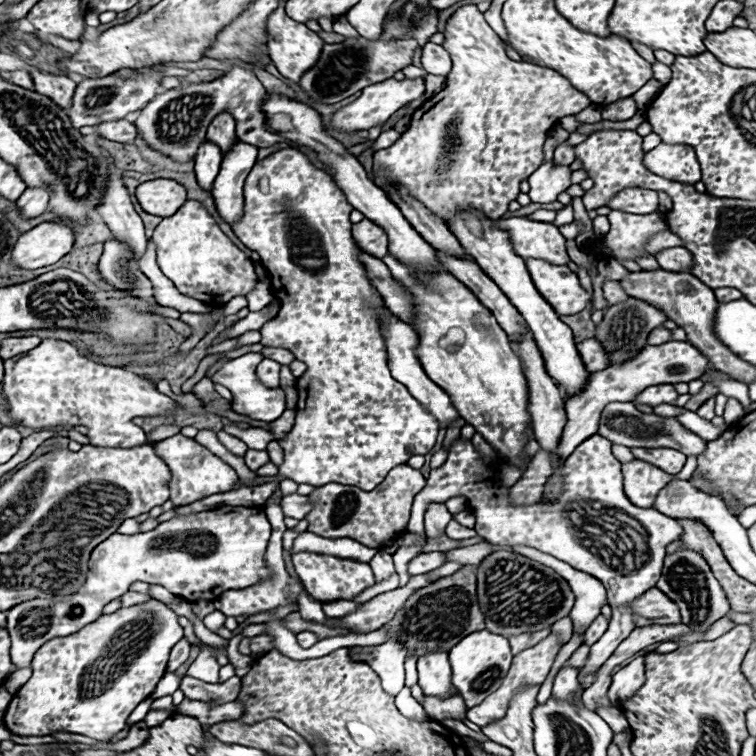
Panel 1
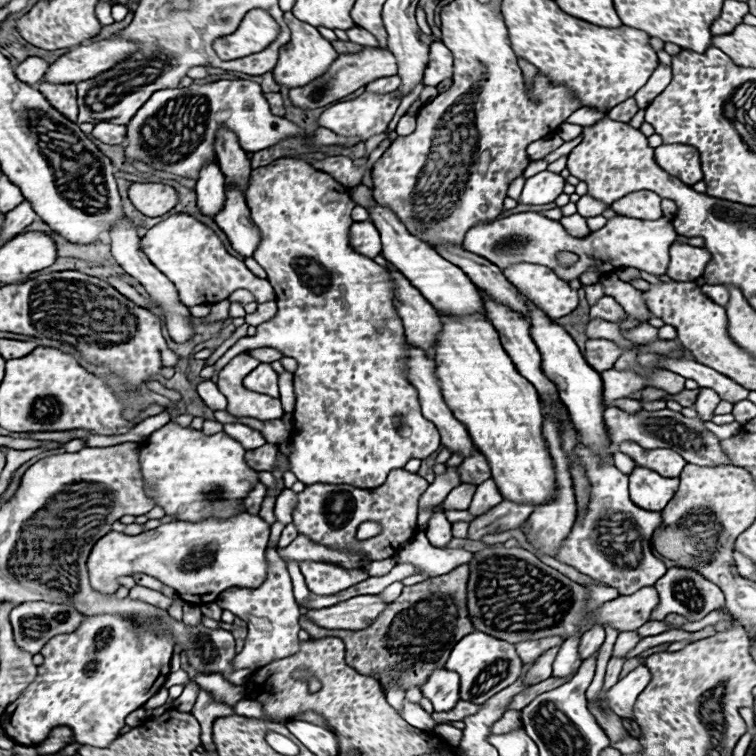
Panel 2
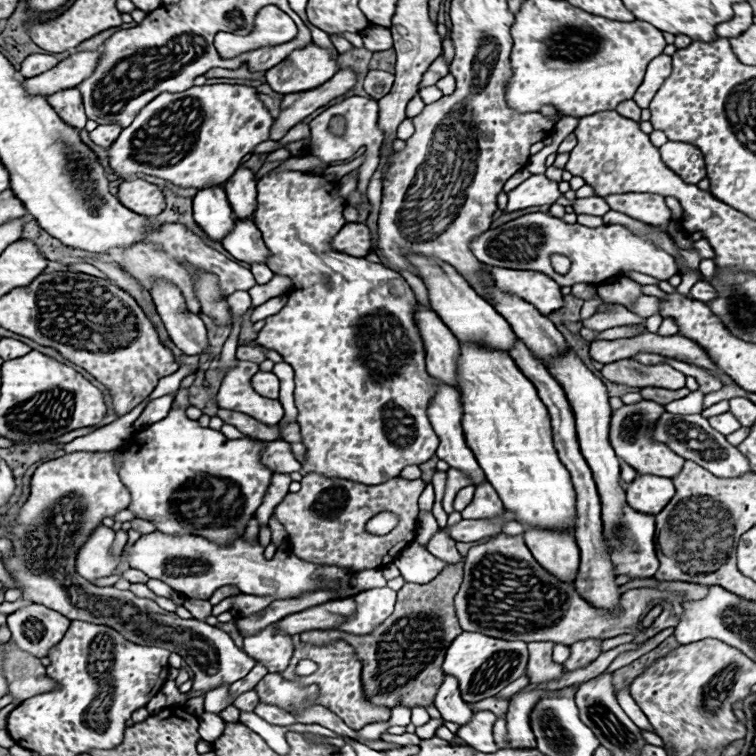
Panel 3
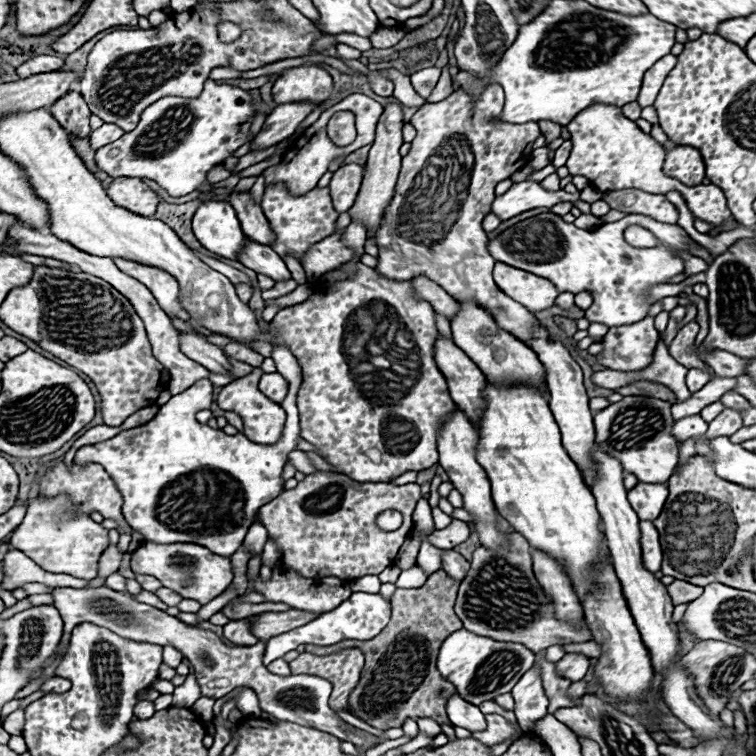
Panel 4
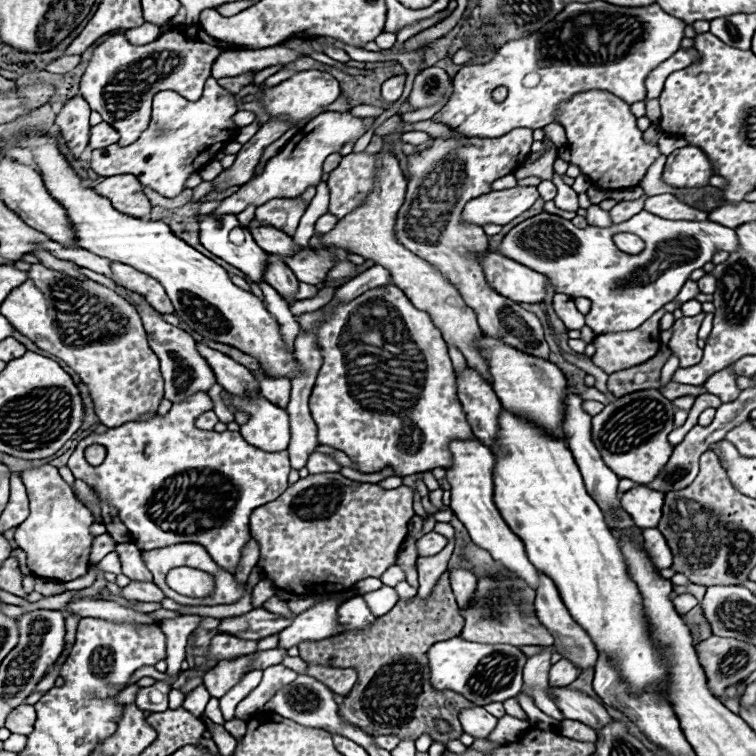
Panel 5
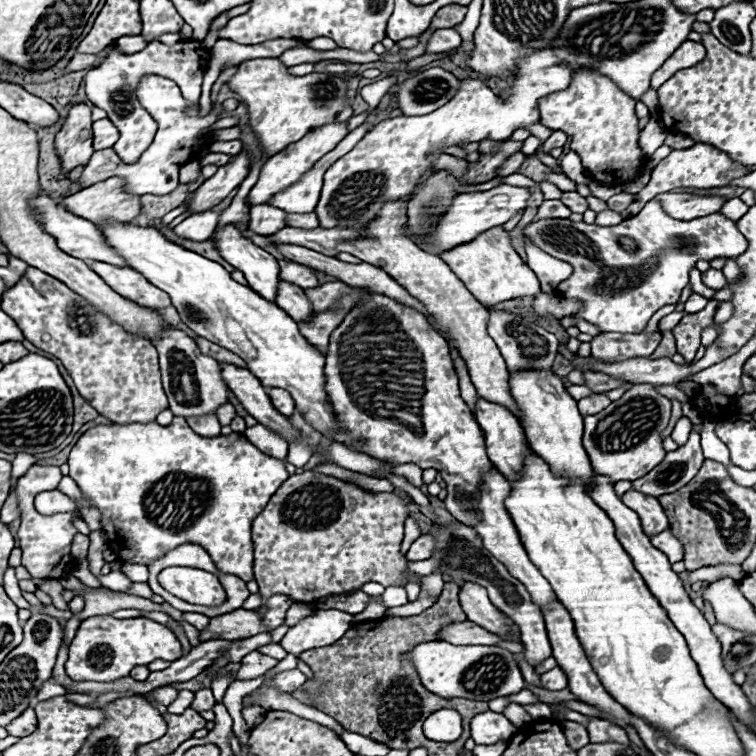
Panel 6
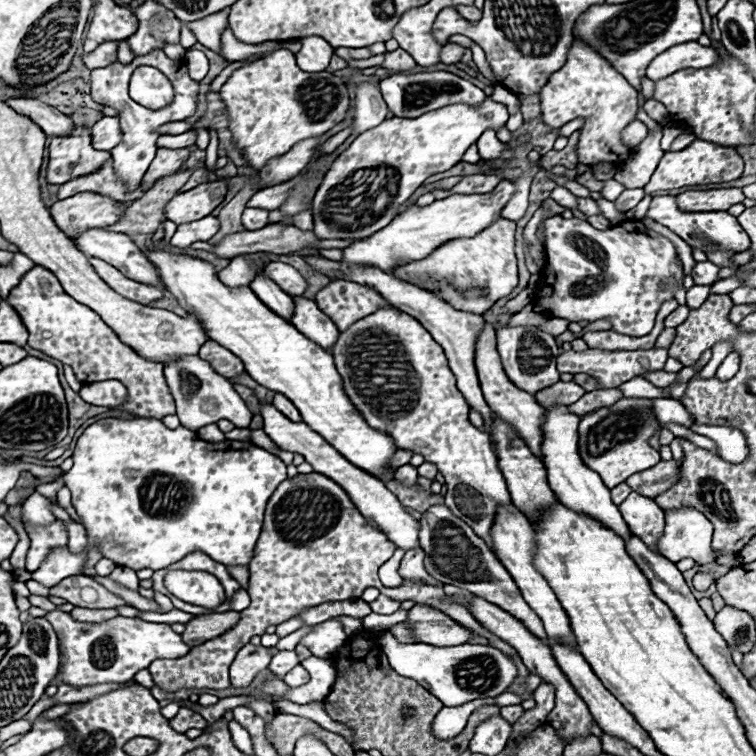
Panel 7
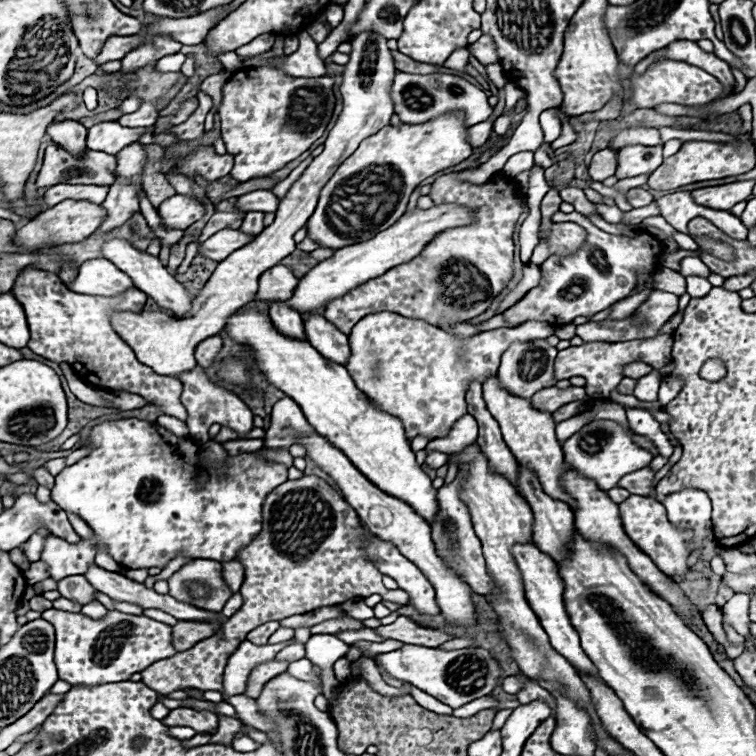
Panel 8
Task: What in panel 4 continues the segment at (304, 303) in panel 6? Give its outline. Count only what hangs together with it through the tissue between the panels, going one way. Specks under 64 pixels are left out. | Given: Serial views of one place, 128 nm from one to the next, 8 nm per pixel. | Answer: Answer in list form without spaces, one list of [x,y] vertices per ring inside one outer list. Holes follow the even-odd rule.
[[[246,238],[246,248],[242,250],[240,262],[246,268],[252,268],[258,274],[270,276],[274,282],[284,282],[284,280],[292,278],[286,264],[284,264],[284,260],[270,246],[254,244],[248,238]]]

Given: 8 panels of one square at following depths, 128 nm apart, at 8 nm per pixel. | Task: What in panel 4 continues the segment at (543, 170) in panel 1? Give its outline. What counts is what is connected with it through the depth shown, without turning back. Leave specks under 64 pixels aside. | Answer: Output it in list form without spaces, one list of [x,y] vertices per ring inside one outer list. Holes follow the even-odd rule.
[[[524,180],[524,182],[512,184],[512,188],[506,194],[496,196],[492,200],[490,212],[496,214],[500,220],[508,220],[508,218],[518,216],[518,214],[522,214],[526,210],[532,210],[532,208],[540,208],[540,206],[552,208],[558,202],[580,200],[580,193],[570,194],[564,192],[564,190],[546,192],[542,186],[538,190],[538,186],[540,184],[532,182],[532,180]]]

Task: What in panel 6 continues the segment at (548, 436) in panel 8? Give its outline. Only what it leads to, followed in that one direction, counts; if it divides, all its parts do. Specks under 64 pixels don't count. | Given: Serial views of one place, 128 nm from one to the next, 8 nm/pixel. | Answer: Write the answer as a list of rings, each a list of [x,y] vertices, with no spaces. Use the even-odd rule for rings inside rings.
[[[406,198],[396,200],[392,204],[384,204],[382,212],[378,214],[378,220],[374,224],[368,224],[364,230],[344,230],[344,228],[314,228],[314,230],[302,230],[302,228],[290,228],[284,226],[274,234],[268,234],[268,238],[274,244],[298,244],[316,252],[326,252],[326,256],[336,256],[338,252],[348,252],[360,260],[366,260],[368,264],[378,264],[384,272],[394,276],[398,284],[402,284],[410,294],[418,296],[434,314],[438,326],[446,332],[446,336],[452,340],[452,344],[458,348],[460,356],[464,358],[472,384],[476,386],[476,392],[480,398],[500,404],[508,408],[516,418],[522,416],[516,400],[510,394],[510,372],[494,344],[488,336],[488,318],[490,312],[474,296],[466,290],[466,286],[450,272],[450,268],[438,258],[422,252],[412,240],[408,240],[402,232],[406,224]]]

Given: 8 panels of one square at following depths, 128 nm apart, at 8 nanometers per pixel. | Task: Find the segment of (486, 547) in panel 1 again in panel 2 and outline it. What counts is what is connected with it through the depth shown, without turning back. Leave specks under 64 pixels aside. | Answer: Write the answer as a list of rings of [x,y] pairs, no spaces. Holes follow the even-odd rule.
[[[418,530],[414,534],[414,540],[408,540],[398,550],[398,556],[394,556],[396,564],[412,564],[420,570],[420,574],[428,578],[442,576],[446,572],[452,572],[454,568],[468,564],[472,560],[472,552],[466,550],[452,550],[452,548],[434,548],[430,546],[426,534]]]

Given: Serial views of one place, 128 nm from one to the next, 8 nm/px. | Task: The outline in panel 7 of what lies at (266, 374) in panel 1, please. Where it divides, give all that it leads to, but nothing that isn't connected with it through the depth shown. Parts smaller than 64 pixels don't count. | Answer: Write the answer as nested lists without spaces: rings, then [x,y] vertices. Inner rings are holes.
[[[276,394],[276,396],[274,396],[274,406],[276,406],[288,420],[292,420],[292,422],[302,422],[300,412],[294,408],[294,404],[292,404],[284,394]]]

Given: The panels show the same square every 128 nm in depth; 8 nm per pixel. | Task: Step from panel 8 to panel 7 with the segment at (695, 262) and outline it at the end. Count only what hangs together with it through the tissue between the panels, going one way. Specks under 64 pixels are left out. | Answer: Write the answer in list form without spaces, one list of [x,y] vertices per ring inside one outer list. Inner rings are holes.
[[[706,260],[706,262],[696,262],[690,276],[694,278],[696,284],[706,284],[706,286],[710,286],[710,284],[714,284],[714,282],[718,280],[718,270],[720,270],[720,268],[718,268],[716,264],[710,264],[708,260]]]

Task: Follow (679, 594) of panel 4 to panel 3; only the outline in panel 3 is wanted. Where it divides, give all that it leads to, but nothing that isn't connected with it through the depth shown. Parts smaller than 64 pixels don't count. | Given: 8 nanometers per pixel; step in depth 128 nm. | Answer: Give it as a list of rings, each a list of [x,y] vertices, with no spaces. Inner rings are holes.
[[[504,532],[492,536],[488,542],[472,546],[464,558],[464,580],[462,586],[454,598],[454,606],[456,606],[456,616],[460,620],[462,630],[466,632],[478,632],[484,636],[492,636],[492,638],[500,638],[500,640],[522,640],[522,642],[558,642],[558,644],[574,644],[580,640],[588,640],[588,638],[596,638],[596,640],[606,640],[606,638],[614,638],[620,634],[633,634],[636,642],[645,641],[662,630],[669,627],[676,627],[681,620],[683,608],[680,602],[681,595],[674,594],[670,591],[654,590],[654,588],[634,588],[622,594],[622,612],[618,616],[612,616],[608,612],[602,612],[598,608],[594,608],[592,604],[586,604],[586,600],[582,600],[578,596],[578,592],[574,592],[574,586],[562,584],[560,580],[554,580],[554,576],[546,574],[546,570],[542,570],[538,566],[538,562],[532,558],[532,554],[528,552],[526,544],[524,544],[524,536],[508,536]],[[667,600],[671,604],[671,610],[666,614],[661,614],[660,627],[644,628],[642,620],[650,608],[654,604],[662,604]]]

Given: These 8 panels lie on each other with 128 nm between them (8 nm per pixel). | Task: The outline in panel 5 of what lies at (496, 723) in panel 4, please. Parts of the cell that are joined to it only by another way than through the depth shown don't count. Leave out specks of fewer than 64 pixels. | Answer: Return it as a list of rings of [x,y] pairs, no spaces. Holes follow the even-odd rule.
[[[502,716],[498,720],[498,728],[492,732],[490,740],[500,742],[500,744],[510,744],[510,742],[518,740],[528,728],[530,728],[530,724],[526,720],[518,720],[518,718],[512,718],[512,716]]]

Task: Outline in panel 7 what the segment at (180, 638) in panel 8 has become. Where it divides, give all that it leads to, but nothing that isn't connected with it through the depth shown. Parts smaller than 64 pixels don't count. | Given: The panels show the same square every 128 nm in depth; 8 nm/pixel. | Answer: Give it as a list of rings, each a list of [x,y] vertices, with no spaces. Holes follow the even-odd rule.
[[[224,612],[224,614],[202,614],[194,616],[190,622],[186,622],[182,640],[192,648],[198,644],[204,644],[206,640],[212,640],[220,636],[222,632],[230,630],[238,622],[238,612]]]

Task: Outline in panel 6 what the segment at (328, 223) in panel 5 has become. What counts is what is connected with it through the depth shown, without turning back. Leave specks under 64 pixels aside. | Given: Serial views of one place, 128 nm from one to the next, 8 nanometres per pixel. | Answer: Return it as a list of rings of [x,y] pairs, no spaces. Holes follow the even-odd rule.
[[[310,212],[310,214],[288,214],[286,216],[286,226],[312,230],[312,228],[318,228],[318,218],[316,218],[314,212]]]

